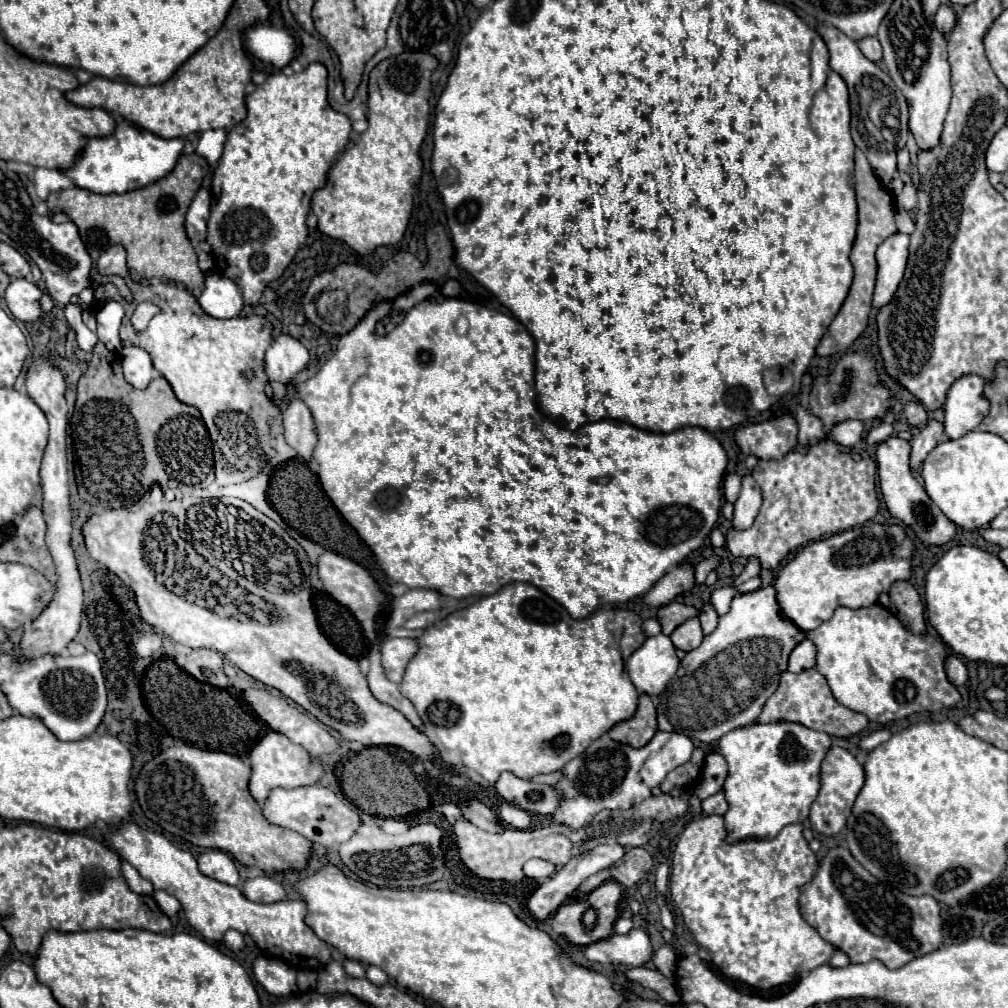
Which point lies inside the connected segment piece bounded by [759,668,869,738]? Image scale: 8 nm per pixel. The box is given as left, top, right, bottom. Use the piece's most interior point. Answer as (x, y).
(805, 698)

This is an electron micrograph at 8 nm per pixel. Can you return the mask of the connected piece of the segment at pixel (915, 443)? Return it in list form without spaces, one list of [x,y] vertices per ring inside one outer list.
[[[929,420],[919,434],[911,440],[911,466],[919,468],[927,454],[943,440],[943,424],[939,420]]]

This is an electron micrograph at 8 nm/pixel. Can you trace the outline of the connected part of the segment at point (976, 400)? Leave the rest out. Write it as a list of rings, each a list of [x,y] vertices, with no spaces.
[[[967,374],[953,382],[943,404],[945,410],[945,434],[949,440],[957,440],[975,430],[983,416],[987,416],[987,398],[983,396],[985,380],[979,374]]]

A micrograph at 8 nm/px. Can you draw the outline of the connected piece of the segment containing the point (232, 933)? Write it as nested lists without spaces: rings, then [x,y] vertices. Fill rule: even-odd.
[[[227,930],[227,934],[225,934],[223,942],[225,942],[225,946],[227,946],[227,948],[231,948],[233,952],[243,950],[243,946],[245,946],[243,934],[241,934],[241,932],[237,932],[237,930]]]

